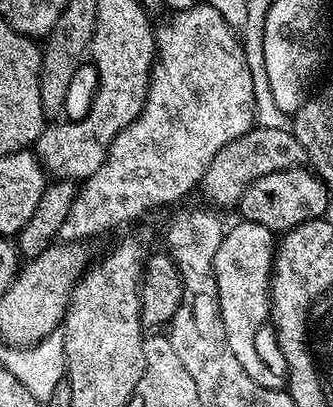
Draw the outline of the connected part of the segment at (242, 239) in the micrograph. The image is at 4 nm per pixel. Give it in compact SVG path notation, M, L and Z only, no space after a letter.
M239 219L232 229L230 226L224 232L221 247L217 247L215 278L225 335L229 339L229 347L233 347L233 355L237 355L241 367L245 367L245 375L249 375L249 379L261 387L283 389L284 374L271 369L270 363L259 354L259 345L255 342L259 337L259 328L263 324L266 326L271 316L271 271L275 264L276 248L277 237L269 227Z

